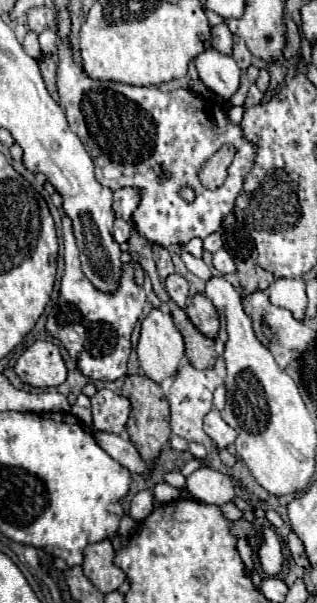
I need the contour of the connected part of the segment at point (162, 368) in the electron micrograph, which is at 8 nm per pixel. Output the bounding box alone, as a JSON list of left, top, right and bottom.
[137,307,185,383]

